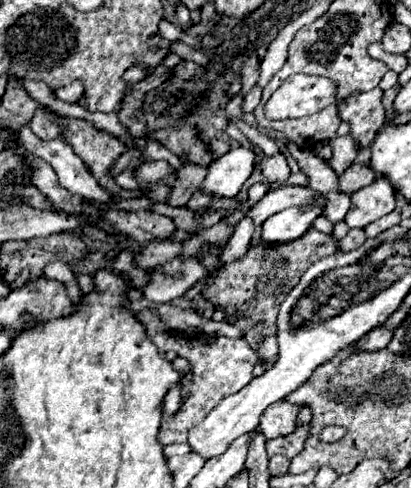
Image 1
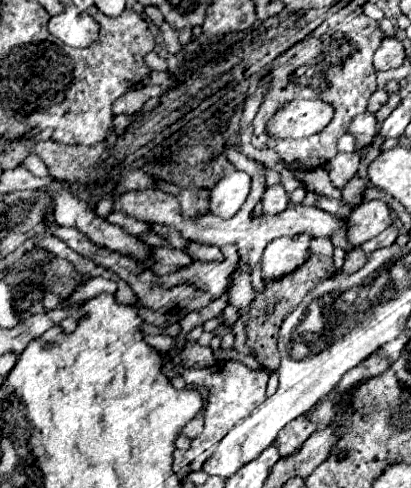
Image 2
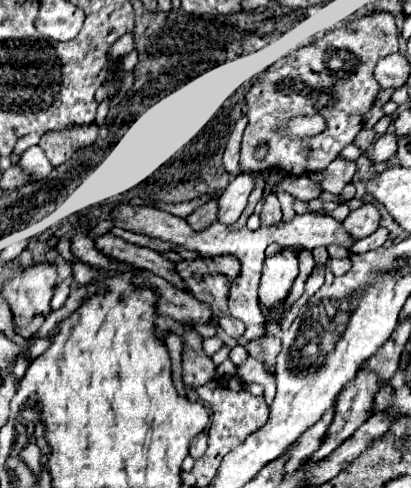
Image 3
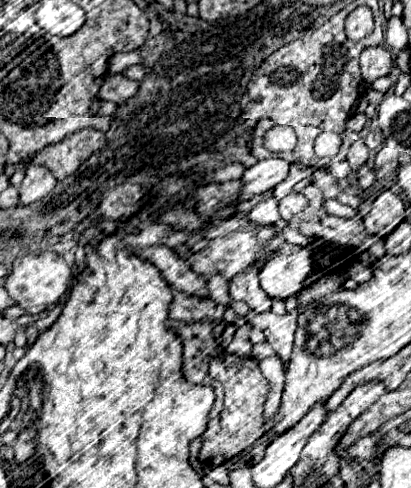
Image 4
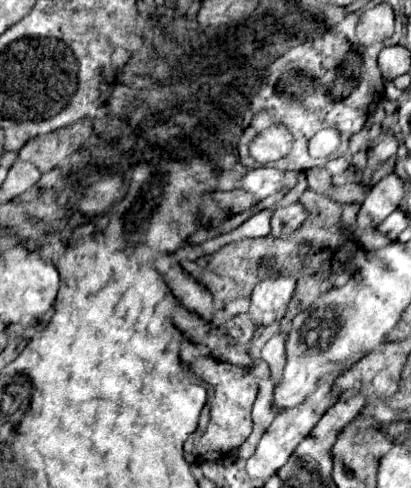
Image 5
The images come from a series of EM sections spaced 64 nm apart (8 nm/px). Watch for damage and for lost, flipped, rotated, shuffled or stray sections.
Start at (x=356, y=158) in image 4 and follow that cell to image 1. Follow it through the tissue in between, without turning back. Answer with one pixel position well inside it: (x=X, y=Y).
(x=345, y=150)

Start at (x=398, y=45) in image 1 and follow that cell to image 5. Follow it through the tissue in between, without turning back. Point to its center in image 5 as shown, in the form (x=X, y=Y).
(x=395, y=61)

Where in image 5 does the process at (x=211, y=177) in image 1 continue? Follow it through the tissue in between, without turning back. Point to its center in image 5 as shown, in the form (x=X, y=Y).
(x=266, y=182)

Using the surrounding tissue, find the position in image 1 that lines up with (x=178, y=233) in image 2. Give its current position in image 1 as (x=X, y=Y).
(x=180, y=203)

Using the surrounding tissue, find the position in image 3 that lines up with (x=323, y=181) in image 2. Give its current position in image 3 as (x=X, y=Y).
(x=314, y=191)

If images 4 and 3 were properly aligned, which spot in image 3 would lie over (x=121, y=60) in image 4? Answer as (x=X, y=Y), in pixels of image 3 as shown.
(x=112, y=50)

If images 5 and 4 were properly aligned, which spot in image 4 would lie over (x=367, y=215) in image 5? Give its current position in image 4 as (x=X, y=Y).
(x=374, y=224)

